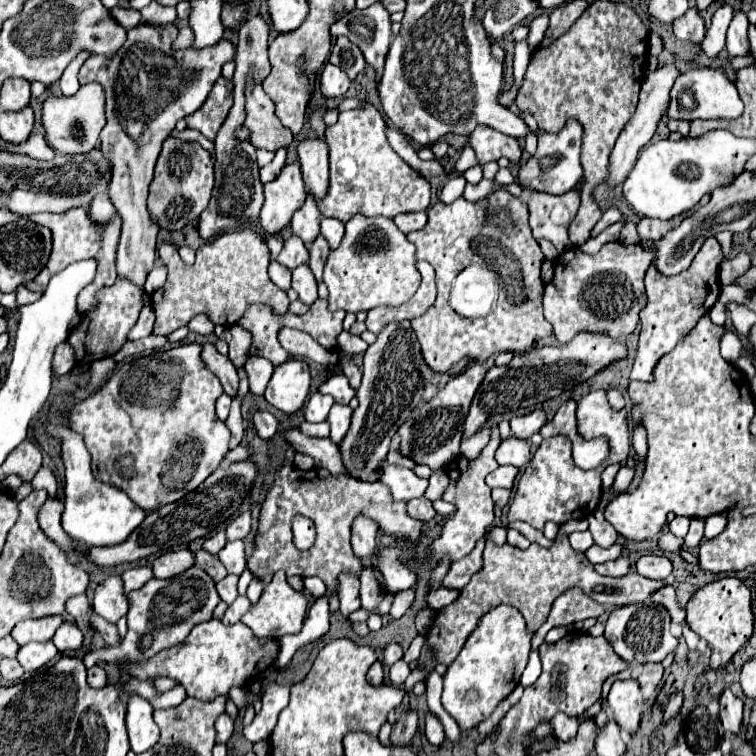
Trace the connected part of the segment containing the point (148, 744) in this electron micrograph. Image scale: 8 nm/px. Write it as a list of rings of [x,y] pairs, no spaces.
[[[132,695],[132,699],[128,701],[126,723],[128,723],[130,747],[134,753],[144,753],[144,751],[151,749],[154,743],[158,742],[160,729],[154,721],[152,713],[154,713],[154,709],[146,699]]]

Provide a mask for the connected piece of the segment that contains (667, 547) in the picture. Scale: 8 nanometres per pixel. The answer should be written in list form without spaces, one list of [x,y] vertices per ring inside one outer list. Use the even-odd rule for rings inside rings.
[[[664,533],[664,535],[660,537],[660,541],[658,541],[658,549],[660,549],[662,553],[666,553],[666,551],[674,551],[674,549],[682,547],[682,543],[684,543],[684,539],[674,537],[672,533]]]

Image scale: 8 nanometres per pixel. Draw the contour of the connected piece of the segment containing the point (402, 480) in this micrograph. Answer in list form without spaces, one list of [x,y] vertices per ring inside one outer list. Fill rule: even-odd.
[[[386,461],[378,469],[378,481],[388,485],[392,501],[410,501],[422,497],[428,489],[428,479],[418,477],[412,469],[406,469],[402,465],[390,465]]]

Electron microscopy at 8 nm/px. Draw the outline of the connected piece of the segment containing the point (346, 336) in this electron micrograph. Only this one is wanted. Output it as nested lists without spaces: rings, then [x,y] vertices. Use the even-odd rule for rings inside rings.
[[[343,330],[337,338],[338,353],[340,355],[354,355],[354,353],[364,353],[368,349],[368,343],[364,343],[360,337],[351,335]]]

